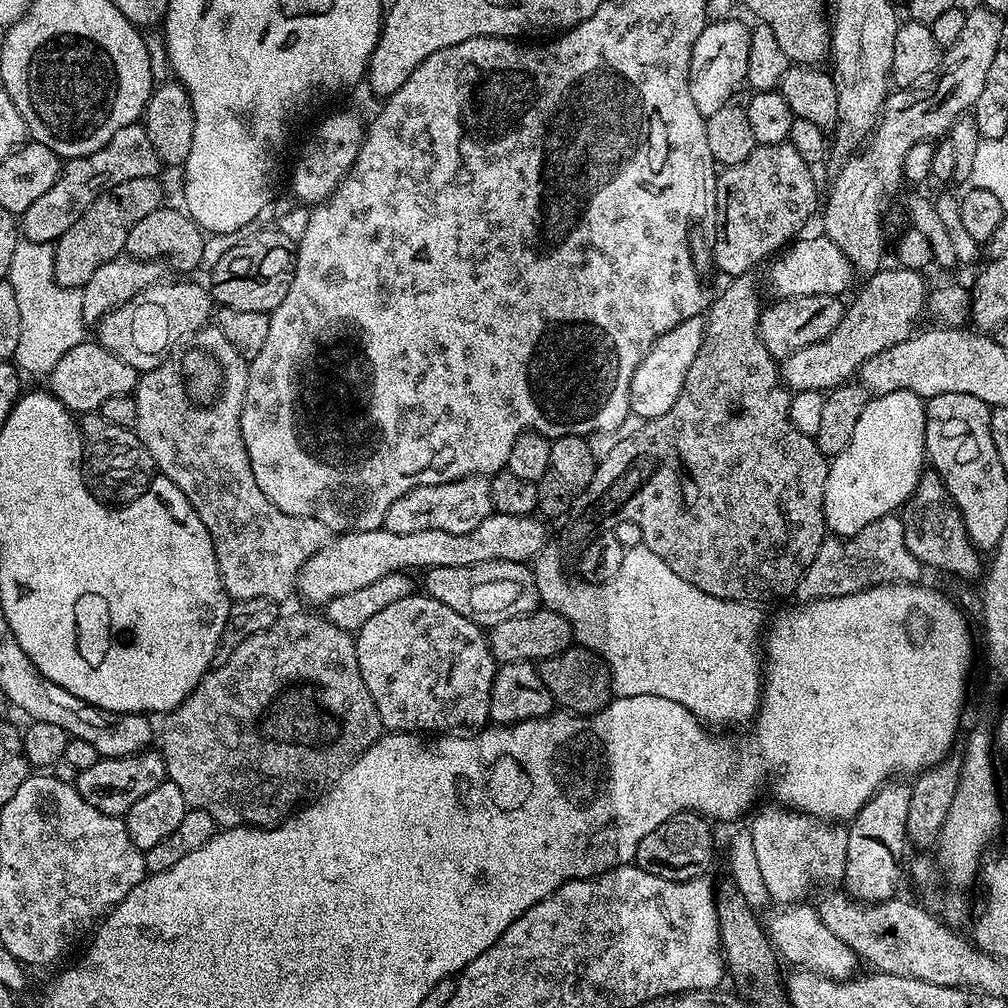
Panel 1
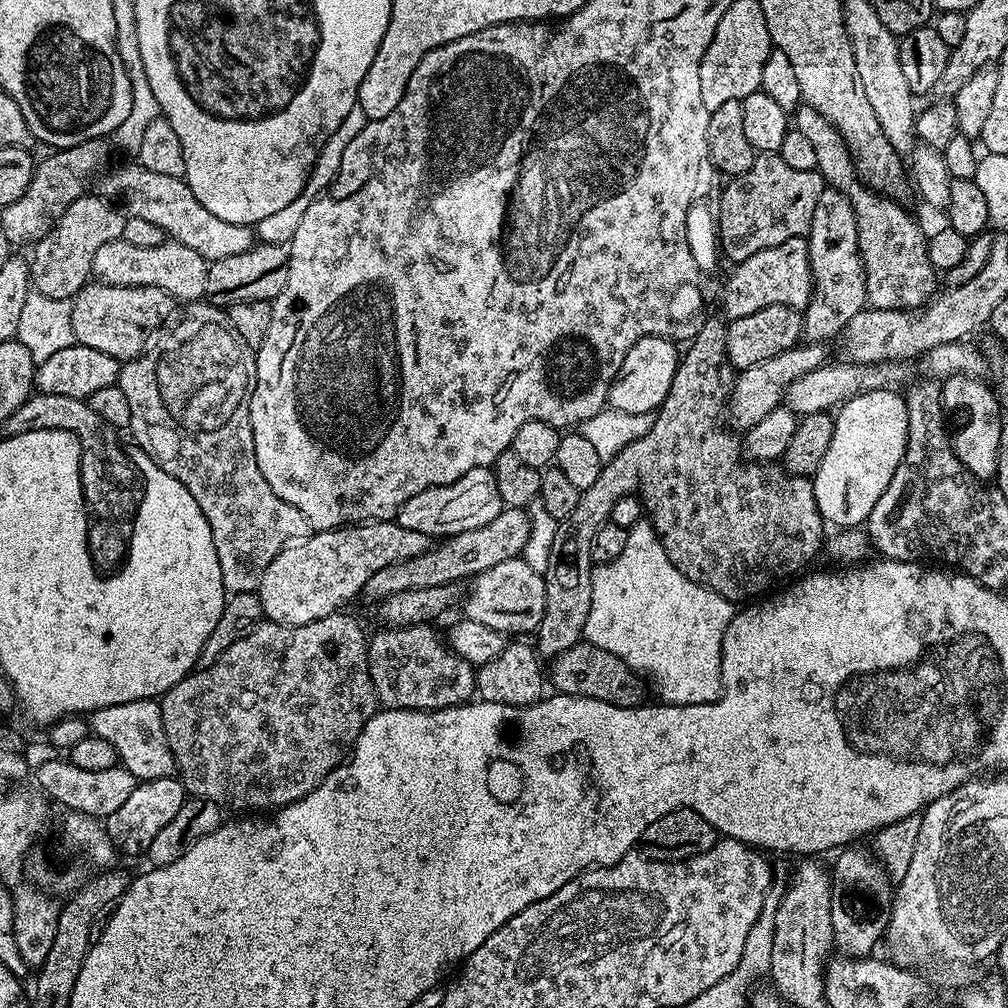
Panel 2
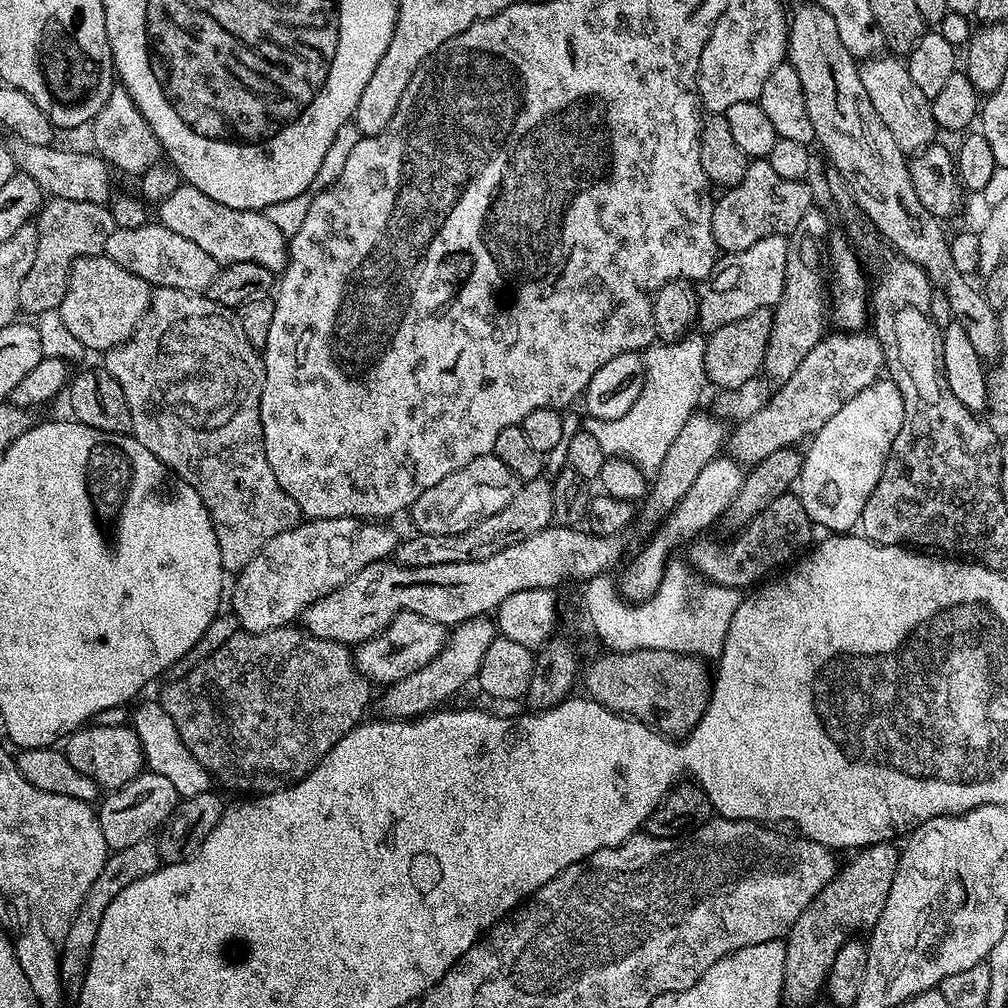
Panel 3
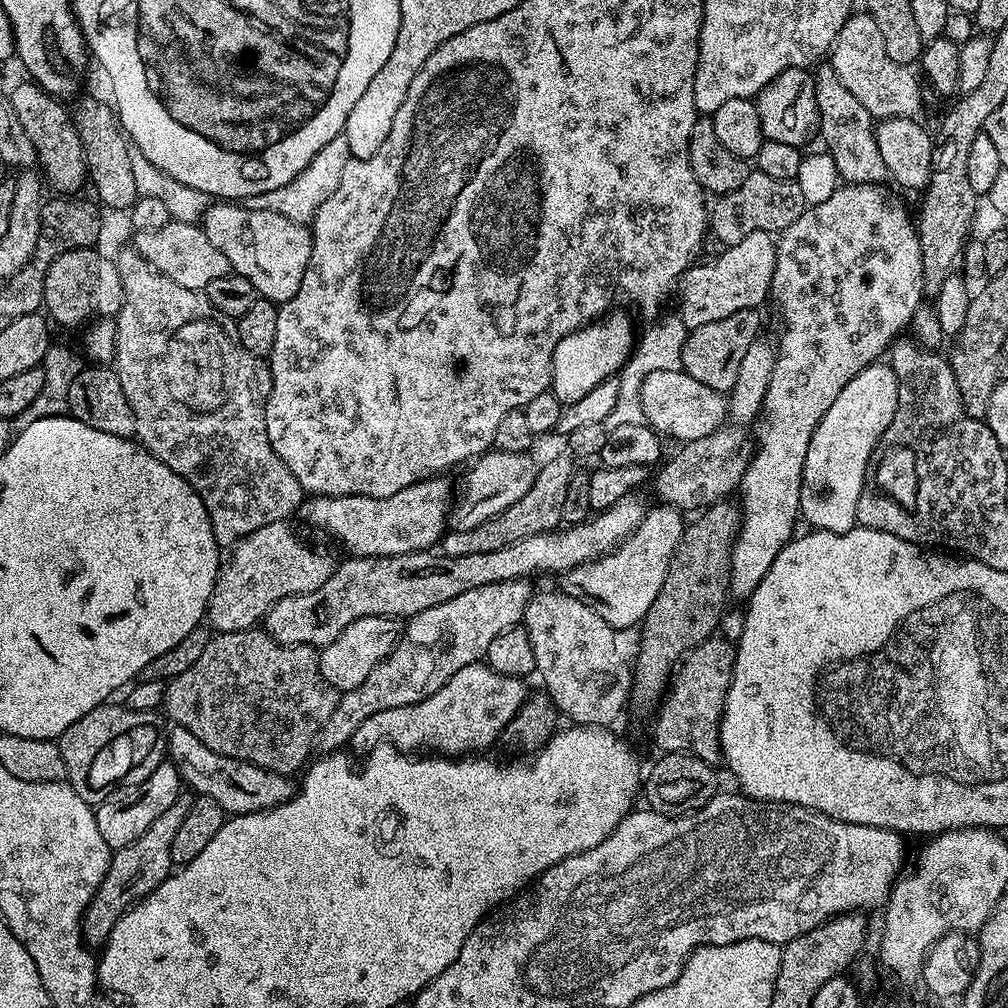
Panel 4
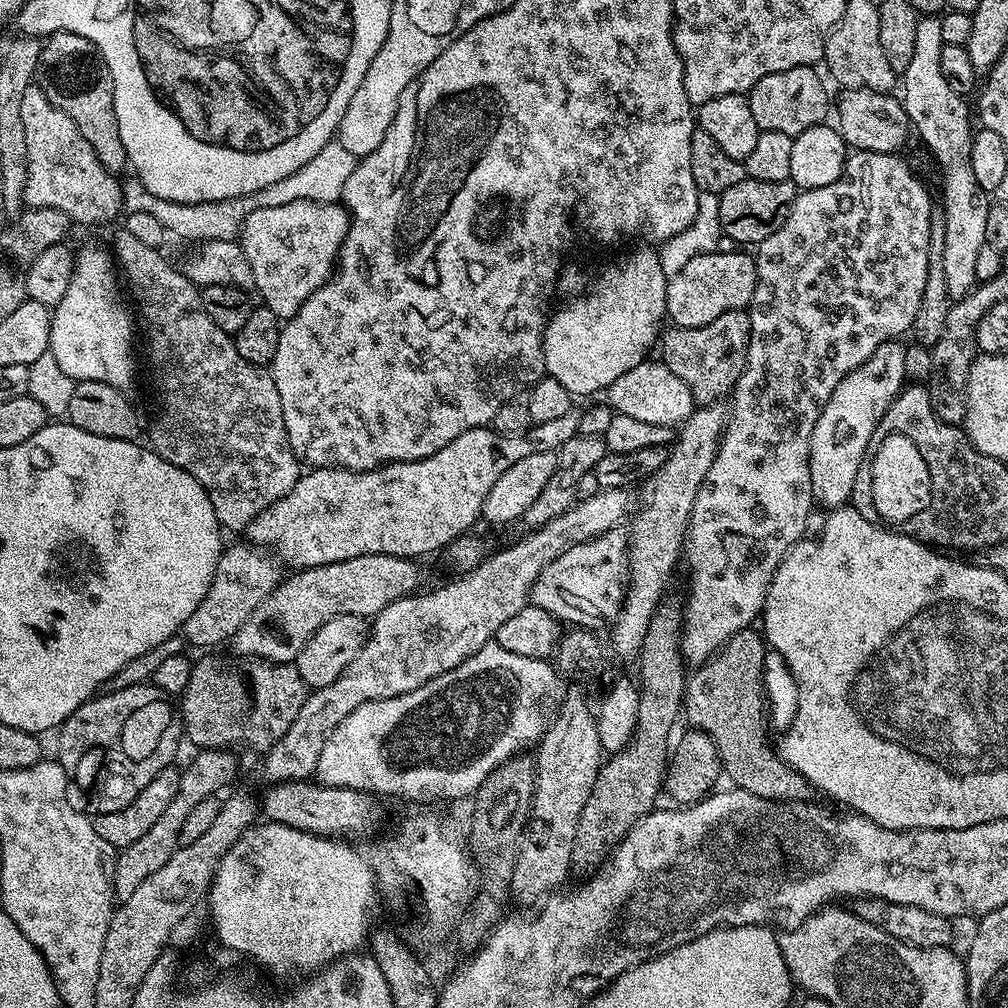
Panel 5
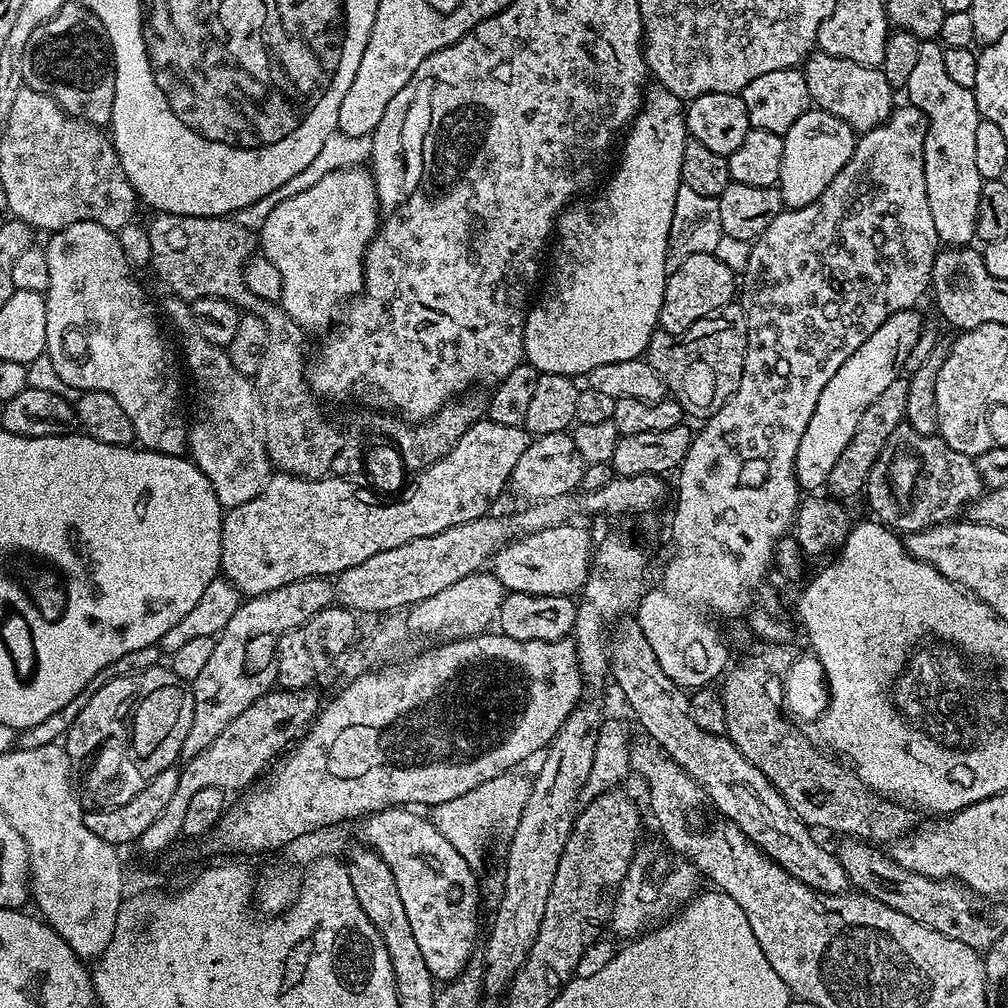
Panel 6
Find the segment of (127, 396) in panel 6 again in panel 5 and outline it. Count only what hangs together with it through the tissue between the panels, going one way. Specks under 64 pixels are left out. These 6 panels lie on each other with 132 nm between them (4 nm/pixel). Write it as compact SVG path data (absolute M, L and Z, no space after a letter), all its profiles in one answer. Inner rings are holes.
M92 244L89 248L75 253L72 261L72 276L68 279L66 294L51 309L52 329L48 347L54 354L54 358L58 360L58 365L75 382L81 380L106 382L106 386L128 390L131 389L132 375L136 372L136 364L132 361L132 320L134 324L134 316L130 308L130 313L128 313L128 308L124 305L123 298L120 297L122 284L118 279L118 265L113 253L107 247L104 248Z

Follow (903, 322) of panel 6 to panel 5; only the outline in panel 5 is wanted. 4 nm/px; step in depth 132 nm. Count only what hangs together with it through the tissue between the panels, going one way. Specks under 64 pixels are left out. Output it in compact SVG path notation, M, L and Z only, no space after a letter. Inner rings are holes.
M899 339L887 340L862 362L830 394L830 402L822 410L818 422L814 426L814 434L810 442L810 482L812 483L812 498L817 505L820 504L824 510L845 507L851 501L852 491L854 490L854 478L858 478L860 460L866 454L866 446L878 426L878 422L886 414L886 410L900 395L900 389L905 387L908 371L906 370L906 347Z

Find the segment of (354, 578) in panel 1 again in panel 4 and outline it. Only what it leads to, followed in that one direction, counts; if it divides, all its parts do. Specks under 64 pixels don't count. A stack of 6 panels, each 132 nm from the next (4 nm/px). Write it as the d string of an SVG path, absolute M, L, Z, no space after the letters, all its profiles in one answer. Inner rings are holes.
M279 520L270 522L250 535L244 537L239 544L231 549L232 557L223 561L221 570L216 576L216 585L210 594L210 602L206 613L206 620L217 633L245 632L247 628L256 628L263 621L272 607L282 598L297 596L303 592L313 592L326 582L334 567L334 560L315 552L308 544L303 544L292 533L291 523Z

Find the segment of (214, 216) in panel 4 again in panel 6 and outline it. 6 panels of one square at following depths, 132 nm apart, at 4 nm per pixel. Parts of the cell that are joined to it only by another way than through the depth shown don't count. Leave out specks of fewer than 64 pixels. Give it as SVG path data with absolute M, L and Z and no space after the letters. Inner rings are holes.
M364 166L334 170L326 174L322 182L314 182L310 190L302 190L302 194L294 194L294 198L286 198L286 202L274 209L270 218L266 218L266 222L258 229L259 251L270 258L278 274L282 274L282 294L278 303L284 313L305 330L327 329L341 305L364 288L364 255L379 226L378 194L371 171Z

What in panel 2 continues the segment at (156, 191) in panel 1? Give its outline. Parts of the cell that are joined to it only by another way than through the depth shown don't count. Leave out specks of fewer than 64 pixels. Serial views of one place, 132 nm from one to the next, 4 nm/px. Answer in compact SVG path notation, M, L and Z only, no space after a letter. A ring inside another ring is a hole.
M85 194L70 202L66 214L31 249L32 288L55 300L77 296L92 276L94 253L106 242L120 239L126 216L117 208L99 194Z

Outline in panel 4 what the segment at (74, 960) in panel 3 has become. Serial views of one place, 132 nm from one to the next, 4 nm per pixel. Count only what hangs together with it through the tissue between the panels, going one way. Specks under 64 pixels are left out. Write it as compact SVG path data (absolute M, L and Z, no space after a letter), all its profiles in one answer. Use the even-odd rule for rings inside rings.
M181 794L174 802L174 806L170 806L170 810L164 811L159 818L154 818L154 822L150 822L150 830L146 830L146 834L142 834L125 848L115 849L111 853L104 880L97 886L92 903L80 919L80 931L83 932L84 944L89 949L103 949L105 942L108 941L110 930L114 930L118 918L122 918L124 912L150 895L173 871L170 846L192 802L191 795Z

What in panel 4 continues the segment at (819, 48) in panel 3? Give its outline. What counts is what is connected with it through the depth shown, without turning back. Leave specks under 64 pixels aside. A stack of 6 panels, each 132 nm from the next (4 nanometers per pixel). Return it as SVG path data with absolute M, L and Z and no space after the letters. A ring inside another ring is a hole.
M817 67L814 75L820 115L818 136L821 141L824 139L823 147L834 158L834 166L841 181L873 186L879 185L879 180L887 181L889 175L886 162L882 162L882 153L878 150L873 116L866 110L866 106L862 106L862 102L858 102L858 98L854 98L854 94L850 94L850 90L846 90L846 86L842 86L832 67Z

